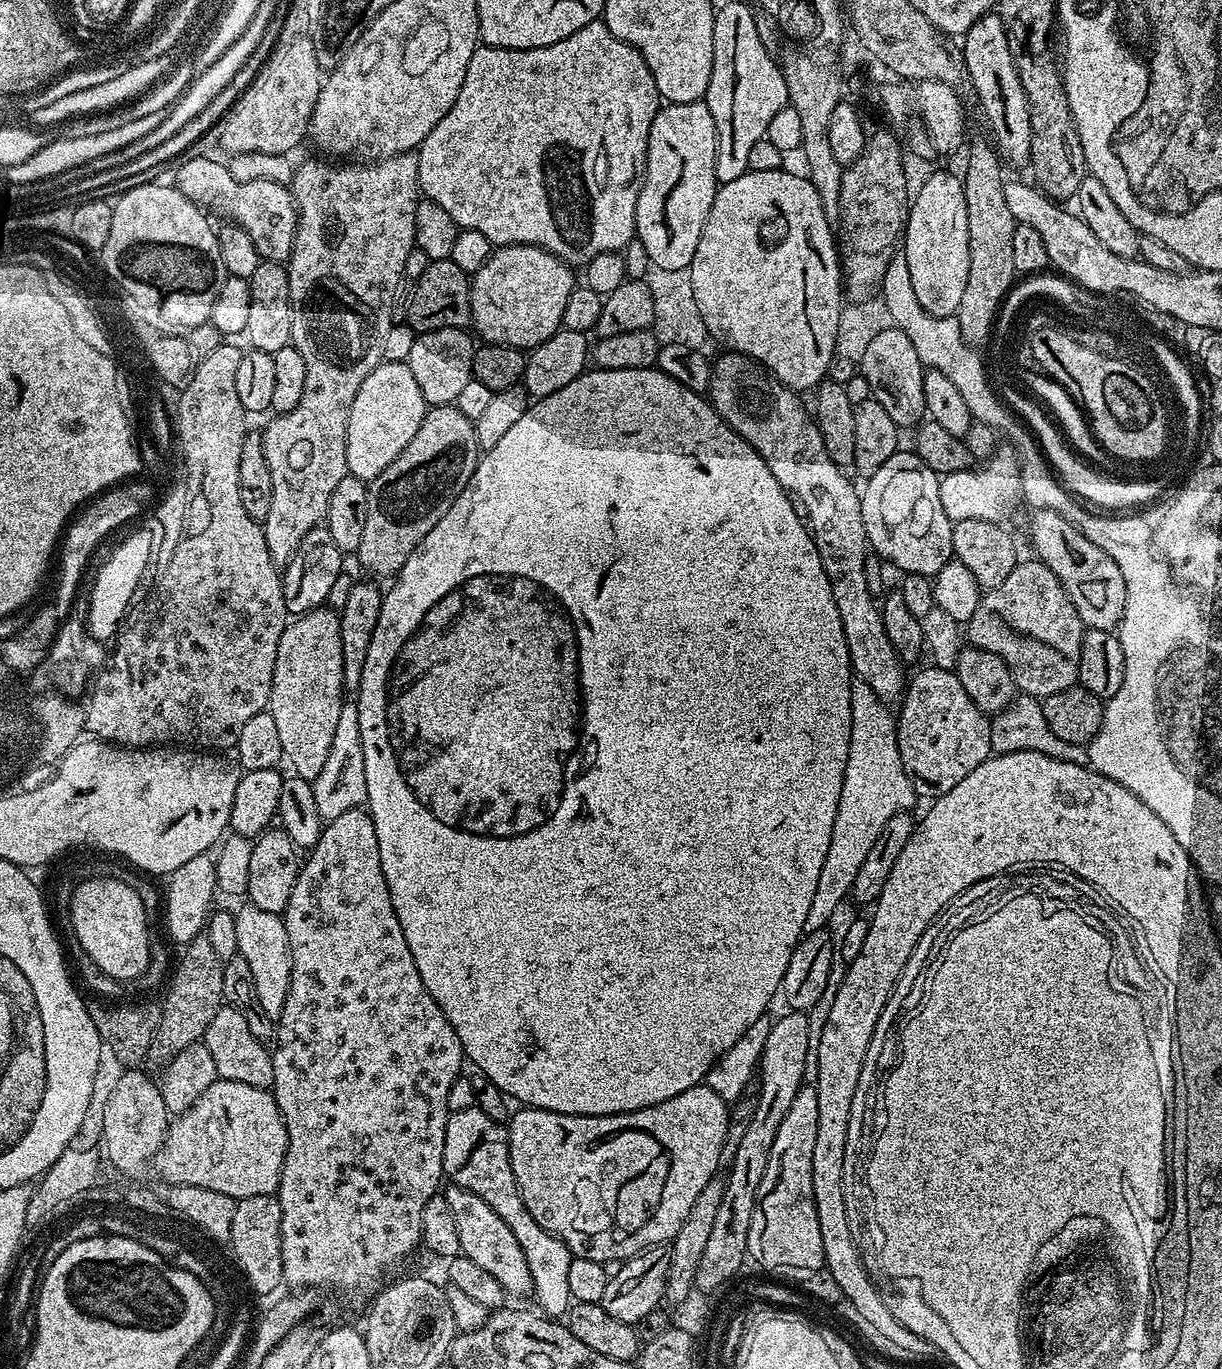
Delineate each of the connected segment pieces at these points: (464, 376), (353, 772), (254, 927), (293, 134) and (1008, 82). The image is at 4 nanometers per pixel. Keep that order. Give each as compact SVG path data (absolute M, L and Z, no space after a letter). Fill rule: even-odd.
M443 328L417 335L406 362L410 366L410 374L414 374L418 381L418 390L422 390L425 405L455 405L458 393L466 387L466 382L473 379L472 359L476 348L472 344L473 337L468 337L468 334L462 328Z
M345 702L342 706L338 714L338 726L334 730L334 742L330 742L330 754L326 754L326 766L322 766L322 774L312 781L312 789L318 814L326 822L346 814L346 810L367 805L366 762L362 758L362 730L358 727L355 703Z
M251 902L245 903L245 908L241 912L237 911L235 917L238 926L238 954L246 958L254 974L254 990L258 990L258 1002L262 1002L262 1010L270 1014L272 1021L279 1021L282 1006L286 1006L292 973L290 934L286 934L284 917L278 912L258 910Z
M307 31L291 32L280 37L254 82L240 94L214 129L217 146L228 152L229 157L255 152L279 156L292 154L309 135L312 111L322 83L322 69Z
M989 14L974 22L972 31L962 38L964 65L968 71L967 83L976 91L976 100L988 119L992 131L991 143L1005 165L1020 168L1032 159L1032 131L1030 130L1030 110L1026 94L1014 60L1010 54L1010 44L1006 38L1006 26L998 14Z

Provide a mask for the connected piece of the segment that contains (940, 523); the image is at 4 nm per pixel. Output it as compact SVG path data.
M897 450L874 474L863 481L860 492L860 505L862 506L862 523L866 526L868 547L879 556L885 565L893 564L904 574L922 574L935 578L938 570L946 566L948 560L953 559L952 554L952 525L953 520L946 518L946 510L942 510L942 502L938 499L938 486L940 476L915 451Z

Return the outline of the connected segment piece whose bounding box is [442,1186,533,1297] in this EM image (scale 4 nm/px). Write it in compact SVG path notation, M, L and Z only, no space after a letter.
M448 1186L443 1189L442 1194L446 1202L450 1202L450 1210L458 1226L461 1253L492 1275L509 1297L531 1297L533 1290L530 1266L526 1266L526 1254L522 1254L522 1246L518 1246L510 1226L506 1226L506 1222L502 1222L502 1218L498 1218L498 1214L494 1214L494 1210L490 1210L490 1206L482 1202L482 1198L478 1198L478 1194L470 1194L470 1190Z

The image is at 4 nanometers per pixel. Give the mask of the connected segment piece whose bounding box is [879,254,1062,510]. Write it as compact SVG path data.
M897 254L893 256L890 266L886 266L886 278L882 282L879 295L884 300L895 327L904 331L906 337L913 342L923 367L934 372L946 374L946 378L950 378L950 382L954 382L954 386L958 386L962 398L966 398L966 406L970 406L970 414L973 421L990 426L1003 439L1005 436L1008 439L1005 441L1015 448L1018 466L1020 467L1020 490L1023 499L1025 501L1028 499L1033 504L1031 507L1036 510L1056 508L1058 502L1056 502L1055 496L1059 494L1060 488L1062 489L1062 484L1054 475L1053 469L1050 467L1035 435L1017 419L1008 405L1001 401L998 393L989 386L985 361L982 359L981 353L976 353L978 352L977 349L964 340L962 330L959 329L956 319L950 316L931 316L926 310L922 310L922 302L918 302L918 297L914 295L914 282L910 282L910 266L906 266L904 255Z

